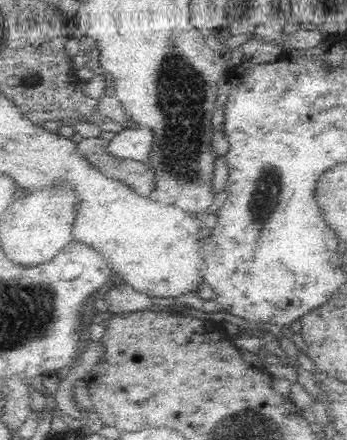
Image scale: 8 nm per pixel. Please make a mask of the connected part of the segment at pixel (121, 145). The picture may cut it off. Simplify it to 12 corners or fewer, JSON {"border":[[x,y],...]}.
{"border":[[132,125],[107,146],[121,159],[148,162],[155,134]]}

